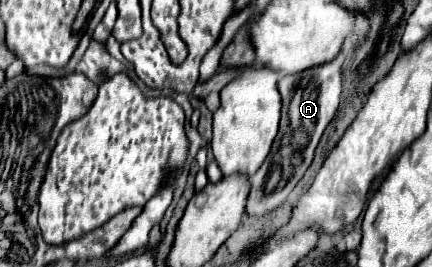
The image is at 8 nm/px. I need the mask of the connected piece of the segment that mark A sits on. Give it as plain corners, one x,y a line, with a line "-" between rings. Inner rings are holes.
338,54
338,58
334,58
334,62
314,66
300,74
284,76
278,82
278,90
282,96
280,132
274,140
270,154
266,156
266,162
262,164
258,174
254,174
250,178
252,190
248,194
248,206
246,206
250,216
264,216
264,214
276,210
288,198
288,194
292,192
296,182
302,178
302,174
310,166
314,150
320,142
320,136
338,110
342,64
344,64
344,54

